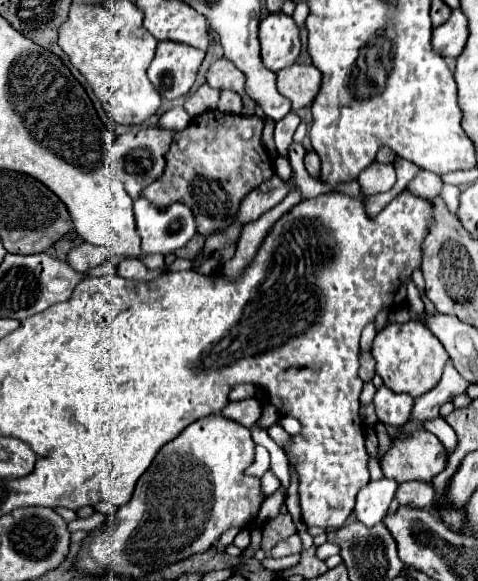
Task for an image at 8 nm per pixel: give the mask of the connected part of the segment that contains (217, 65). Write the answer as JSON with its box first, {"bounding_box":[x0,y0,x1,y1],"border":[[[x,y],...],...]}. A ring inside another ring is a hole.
{"bounding_box":[207,57,255,116],"border":[[[225,57],[217,59],[207,71],[207,83],[215,89],[231,89],[241,95],[243,104],[248,109],[246,116],[255,115],[255,102],[245,93],[245,75]]]}

